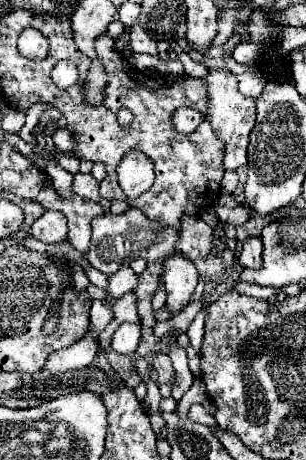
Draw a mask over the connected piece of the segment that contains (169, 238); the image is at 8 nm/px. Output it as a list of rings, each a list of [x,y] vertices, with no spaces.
[[[130,208],[126,214],[120,214],[120,216],[104,214],[92,220],[92,240],[86,256],[96,270],[110,276],[130,260],[144,258],[148,262],[154,262],[154,260],[162,260],[164,256],[170,256],[174,252],[174,244],[178,242],[178,238],[180,238],[180,232],[176,228],[164,226],[164,222],[158,222],[158,220],[150,220],[140,210]]]

